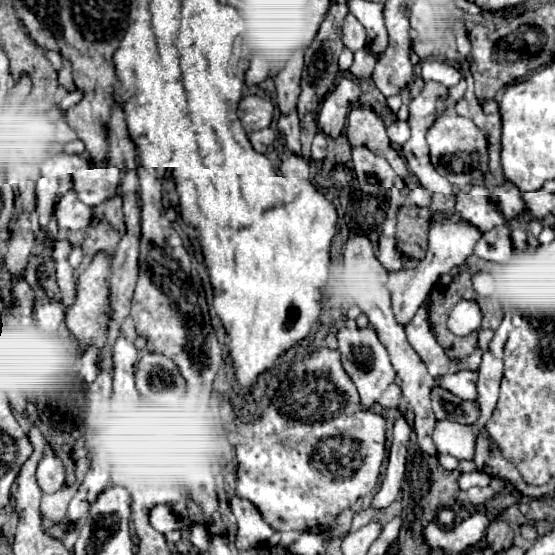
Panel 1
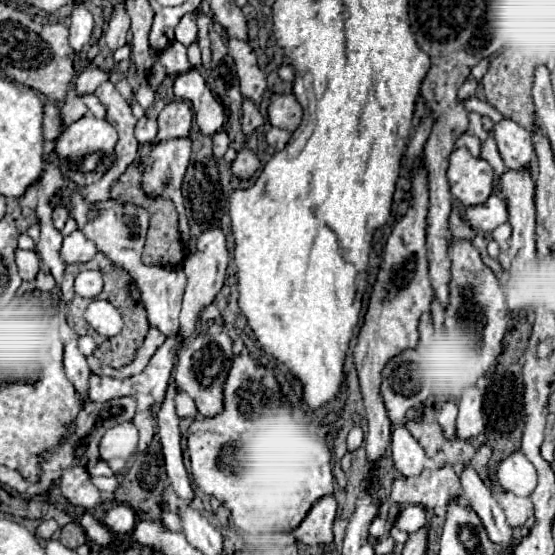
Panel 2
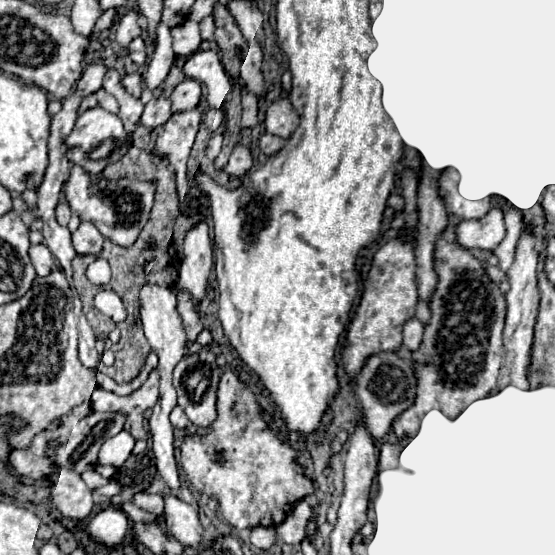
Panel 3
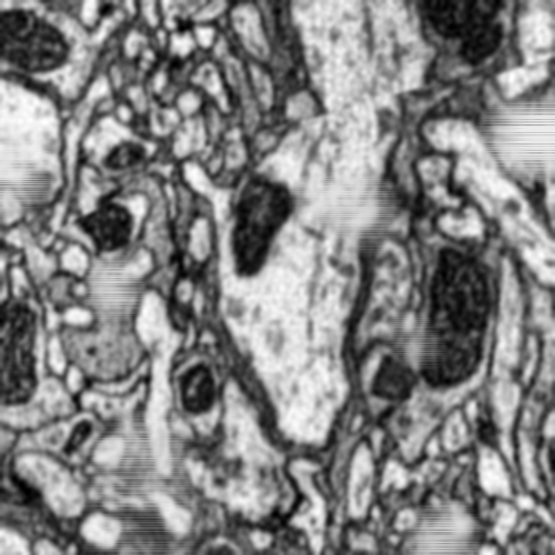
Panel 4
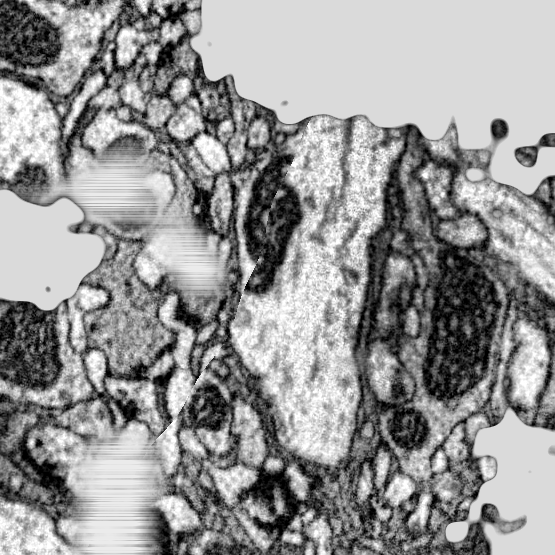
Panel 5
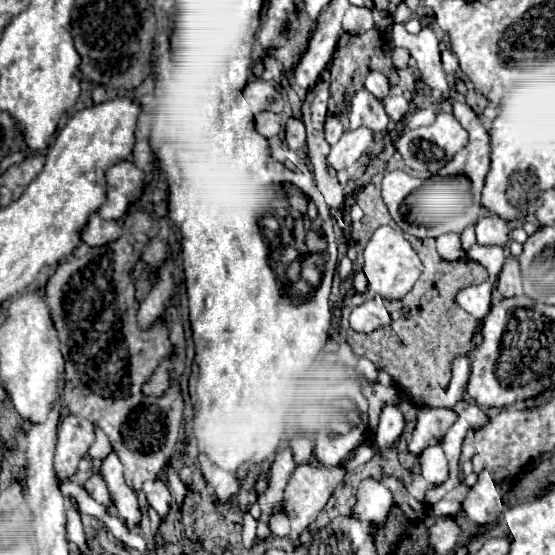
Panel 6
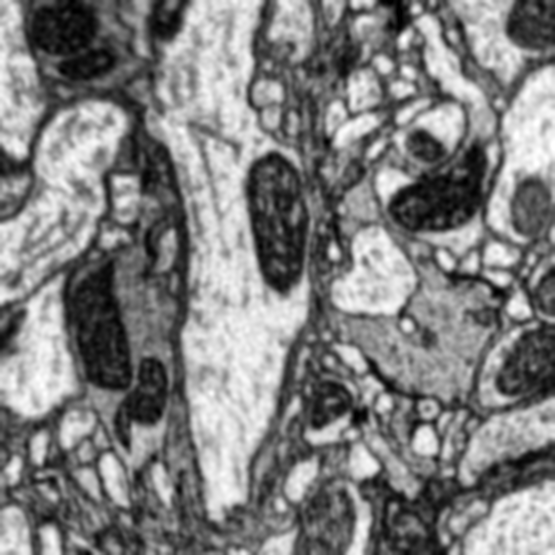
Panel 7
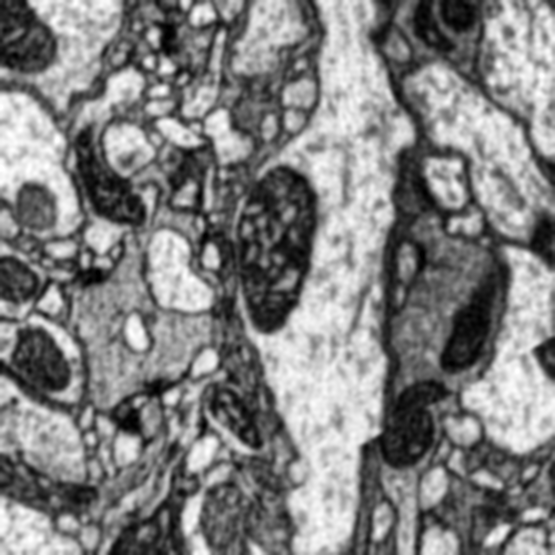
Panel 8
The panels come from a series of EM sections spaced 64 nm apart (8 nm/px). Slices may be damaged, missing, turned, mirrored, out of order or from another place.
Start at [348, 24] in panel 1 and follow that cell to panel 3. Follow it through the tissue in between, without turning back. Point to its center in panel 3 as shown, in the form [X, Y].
[202, 8]

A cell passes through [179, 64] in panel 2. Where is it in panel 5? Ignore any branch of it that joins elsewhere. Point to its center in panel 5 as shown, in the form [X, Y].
[170, 33]

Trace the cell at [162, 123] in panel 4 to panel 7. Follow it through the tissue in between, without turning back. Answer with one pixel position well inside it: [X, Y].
[399, 91]

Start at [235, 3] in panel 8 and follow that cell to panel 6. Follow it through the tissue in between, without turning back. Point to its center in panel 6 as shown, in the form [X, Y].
[307, 72]

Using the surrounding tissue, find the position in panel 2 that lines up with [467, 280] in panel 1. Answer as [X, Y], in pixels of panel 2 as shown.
[102, 280]

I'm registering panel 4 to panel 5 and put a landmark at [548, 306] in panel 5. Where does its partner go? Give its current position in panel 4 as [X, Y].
[542, 298]

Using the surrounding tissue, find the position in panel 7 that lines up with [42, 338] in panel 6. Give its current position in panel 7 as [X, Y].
[47, 337]

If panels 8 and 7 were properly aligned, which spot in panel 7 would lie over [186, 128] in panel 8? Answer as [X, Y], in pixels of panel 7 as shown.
[368, 114]

